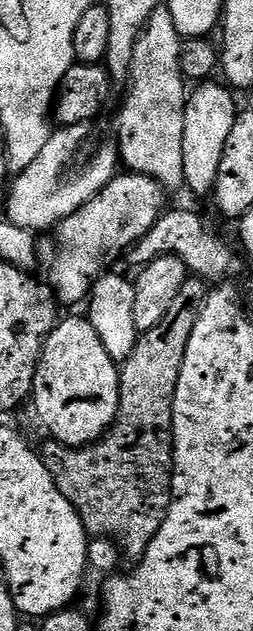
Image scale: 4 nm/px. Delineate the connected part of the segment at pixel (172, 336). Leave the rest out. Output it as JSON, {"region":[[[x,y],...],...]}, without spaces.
{"region":[[[192,275],[186,283],[182,283],[182,291],[178,291],[178,296],[174,298],[174,303],[170,307],[170,311],[166,311],[162,323],[158,323],[158,327],[154,327],[150,331],[139,334],[134,351],[119,366],[120,371],[120,402],[118,403],[118,411],[116,412],[116,421],[112,428],[96,442],[95,445],[86,445],[83,447],[69,447],[60,444],[59,441],[51,439],[45,440],[44,449],[42,448],[42,456],[46,471],[50,471],[50,475],[54,479],[54,483],[58,487],[58,491],[62,491],[62,495],[66,495],[66,499],[74,507],[74,511],[78,511],[78,515],[82,519],[84,529],[88,532],[89,538],[97,539],[107,537],[115,539],[120,547],[120,552],[125,558],[139,559],[150,547],[150,543],[158,531],[162,527],[162,523],[166,519],[166,515],[170,511],[170,503],[172,502],[172,412],[174,411],[174,391],[178,387],[178,375],[182,375],[182,359],[186,359],[186,346],[190,344],[190,335],[194,335],[194,323],[198,323],[198,315],[204,310],[205,303],[208,302],[210,289],[201,278]]]}

